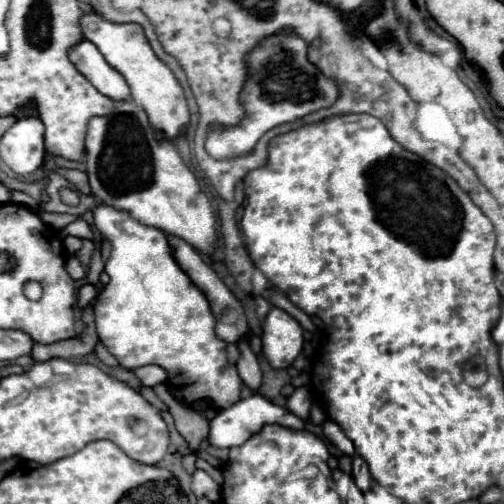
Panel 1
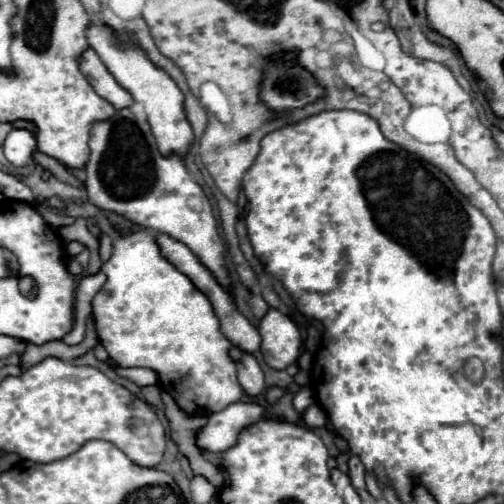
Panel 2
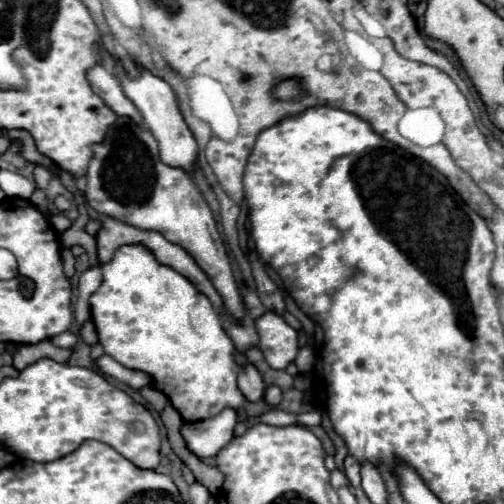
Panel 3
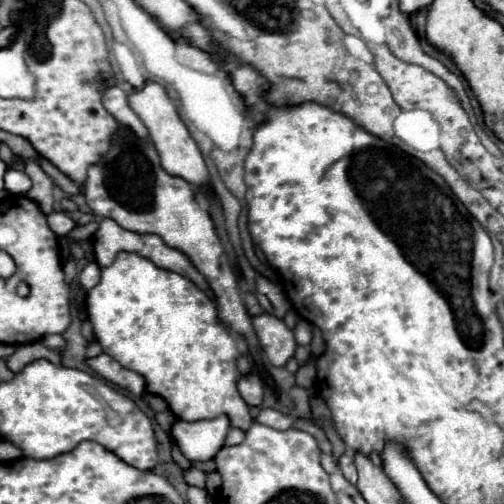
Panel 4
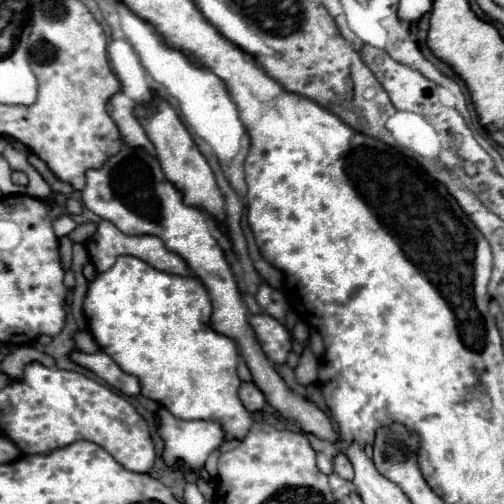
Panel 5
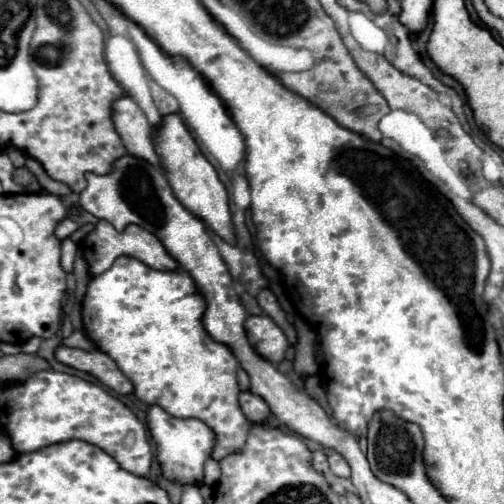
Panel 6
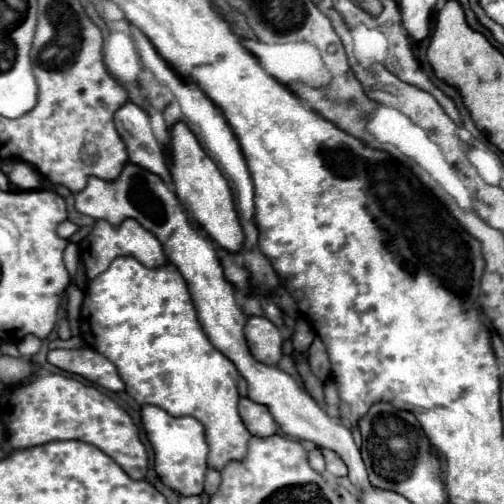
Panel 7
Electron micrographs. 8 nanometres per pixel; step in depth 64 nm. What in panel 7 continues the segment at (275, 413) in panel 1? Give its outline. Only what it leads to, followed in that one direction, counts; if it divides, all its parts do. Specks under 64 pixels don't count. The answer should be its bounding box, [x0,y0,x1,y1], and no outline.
[140,406,208,496]

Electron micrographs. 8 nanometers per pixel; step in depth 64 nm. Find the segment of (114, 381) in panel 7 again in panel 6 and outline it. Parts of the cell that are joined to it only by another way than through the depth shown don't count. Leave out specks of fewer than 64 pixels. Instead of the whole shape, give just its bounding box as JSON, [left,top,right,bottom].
[54,346,132,394]

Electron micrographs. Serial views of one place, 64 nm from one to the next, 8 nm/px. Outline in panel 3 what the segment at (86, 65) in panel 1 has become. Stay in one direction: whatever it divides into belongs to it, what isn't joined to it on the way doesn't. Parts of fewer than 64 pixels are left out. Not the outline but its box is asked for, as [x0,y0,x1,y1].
[88,66,140,124]

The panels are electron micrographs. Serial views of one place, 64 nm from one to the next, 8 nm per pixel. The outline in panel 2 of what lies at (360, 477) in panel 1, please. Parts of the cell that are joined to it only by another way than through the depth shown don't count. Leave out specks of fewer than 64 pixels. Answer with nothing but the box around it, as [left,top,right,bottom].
[348,456,366,488]

